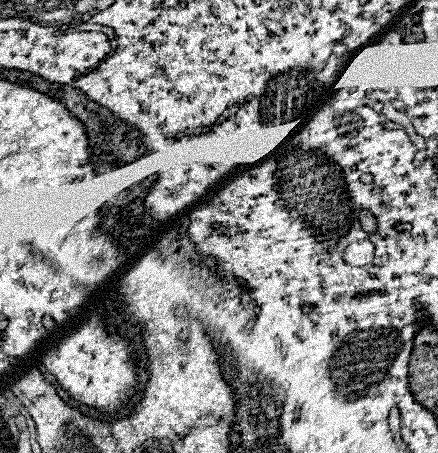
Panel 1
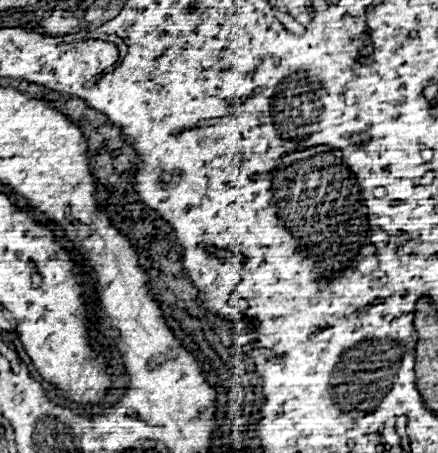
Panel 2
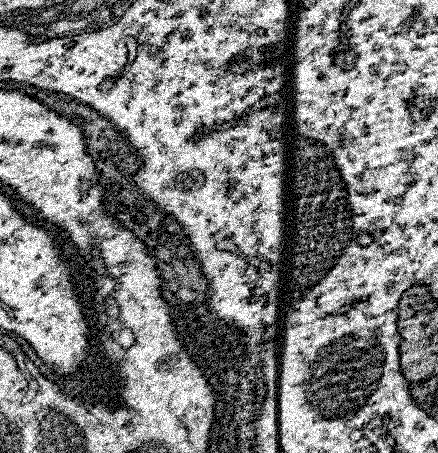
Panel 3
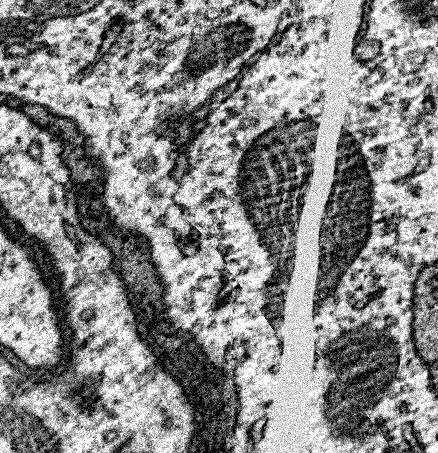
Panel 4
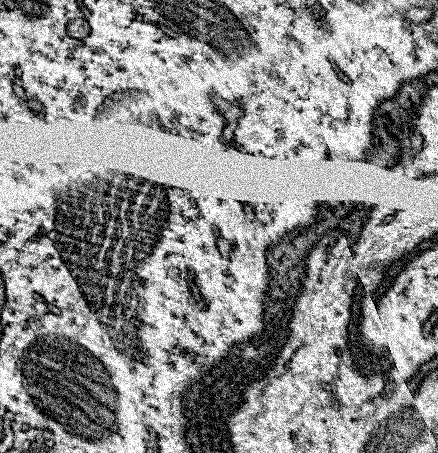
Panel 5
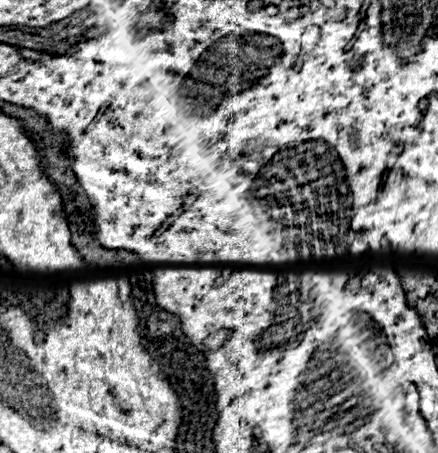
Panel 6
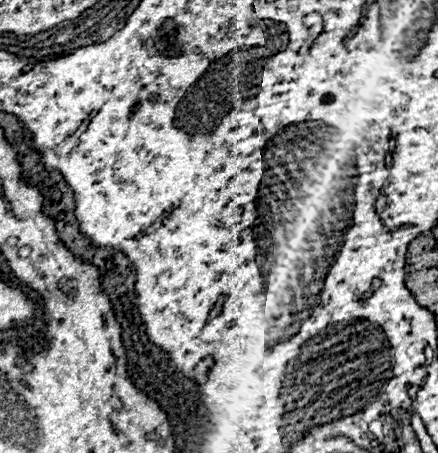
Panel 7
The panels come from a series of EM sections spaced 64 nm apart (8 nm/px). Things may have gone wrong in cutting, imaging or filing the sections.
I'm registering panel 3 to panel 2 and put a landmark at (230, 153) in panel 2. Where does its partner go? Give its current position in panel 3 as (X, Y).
(252, 155)

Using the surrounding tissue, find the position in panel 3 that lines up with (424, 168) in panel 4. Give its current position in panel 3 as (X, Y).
(405, 177)

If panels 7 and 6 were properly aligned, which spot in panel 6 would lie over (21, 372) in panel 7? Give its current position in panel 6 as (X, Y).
(31, 330)

